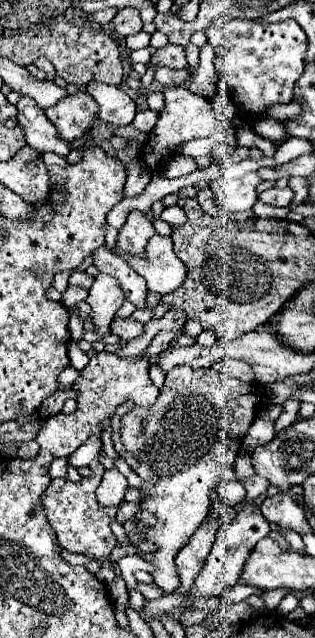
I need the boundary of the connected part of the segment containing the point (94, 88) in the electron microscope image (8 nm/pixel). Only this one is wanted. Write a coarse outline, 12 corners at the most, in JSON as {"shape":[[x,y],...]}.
{"shape":[[102,82],[86,92],[98,102],[100,120],[124,126],[136,106],[126,92]]}

